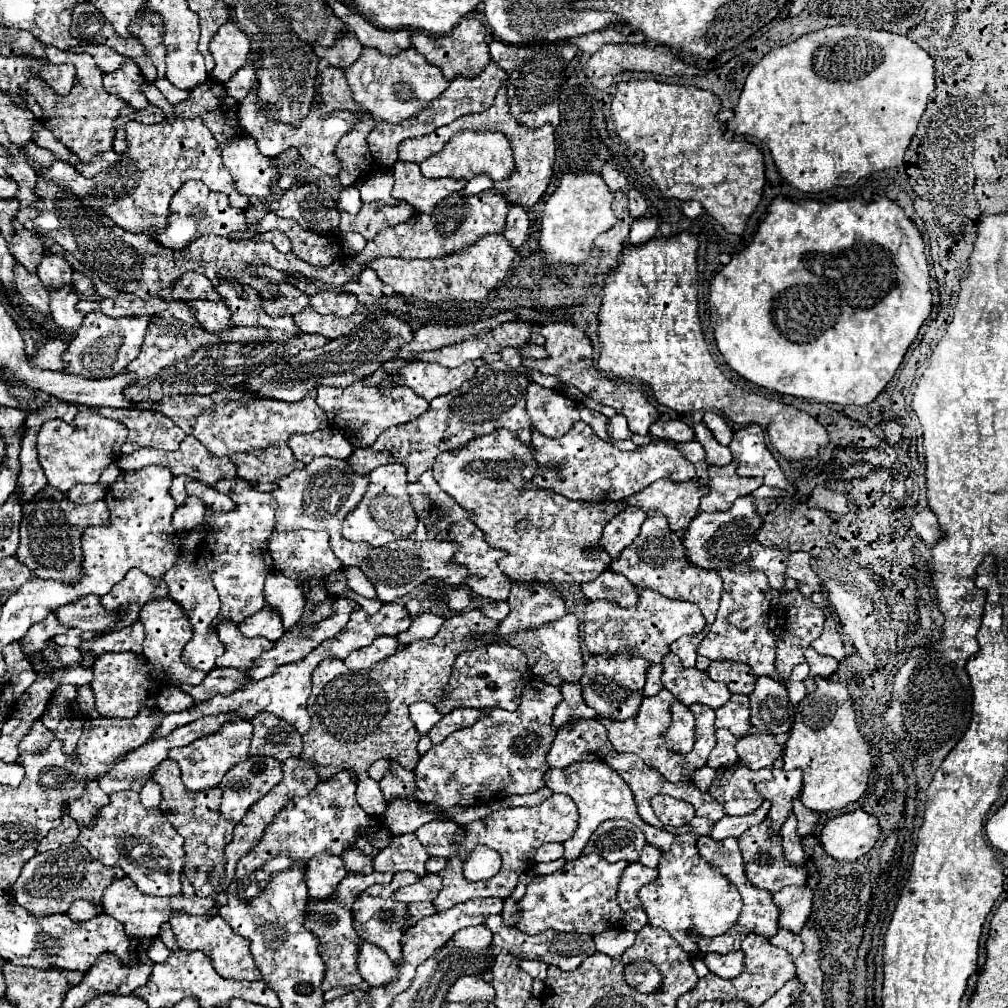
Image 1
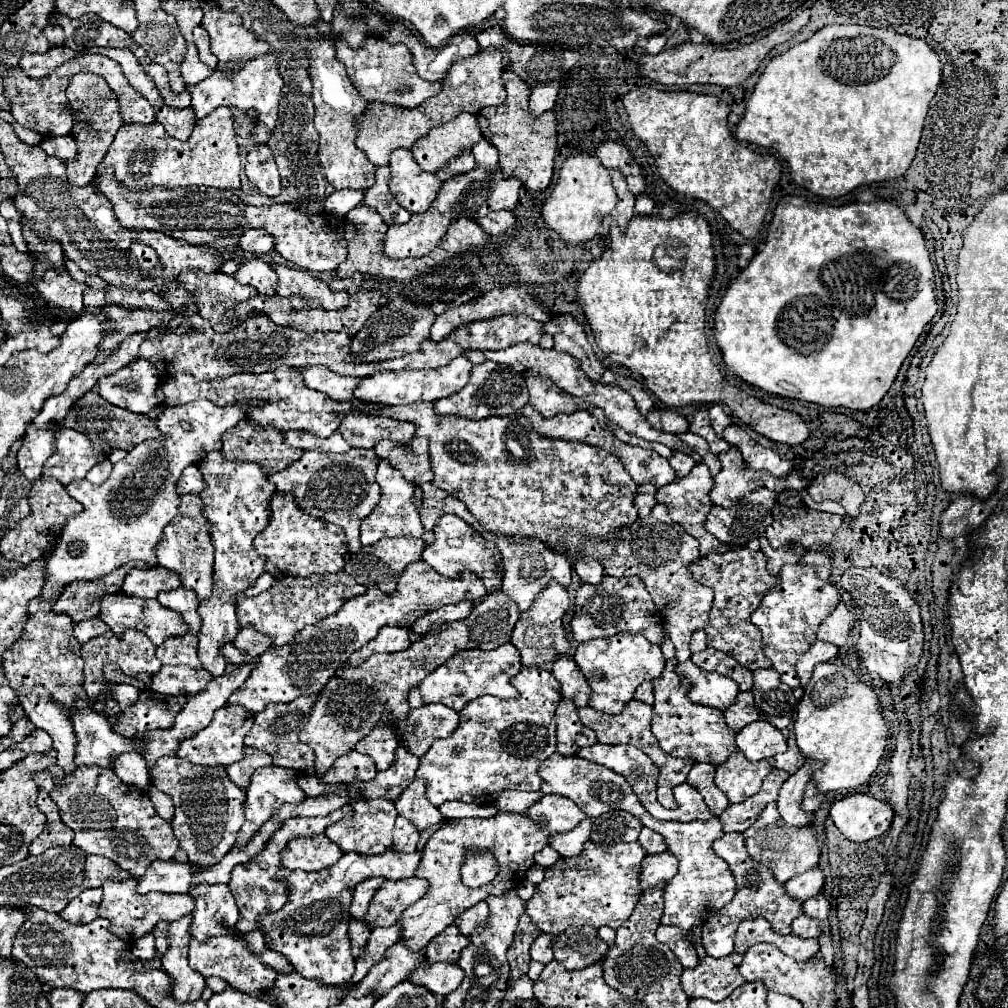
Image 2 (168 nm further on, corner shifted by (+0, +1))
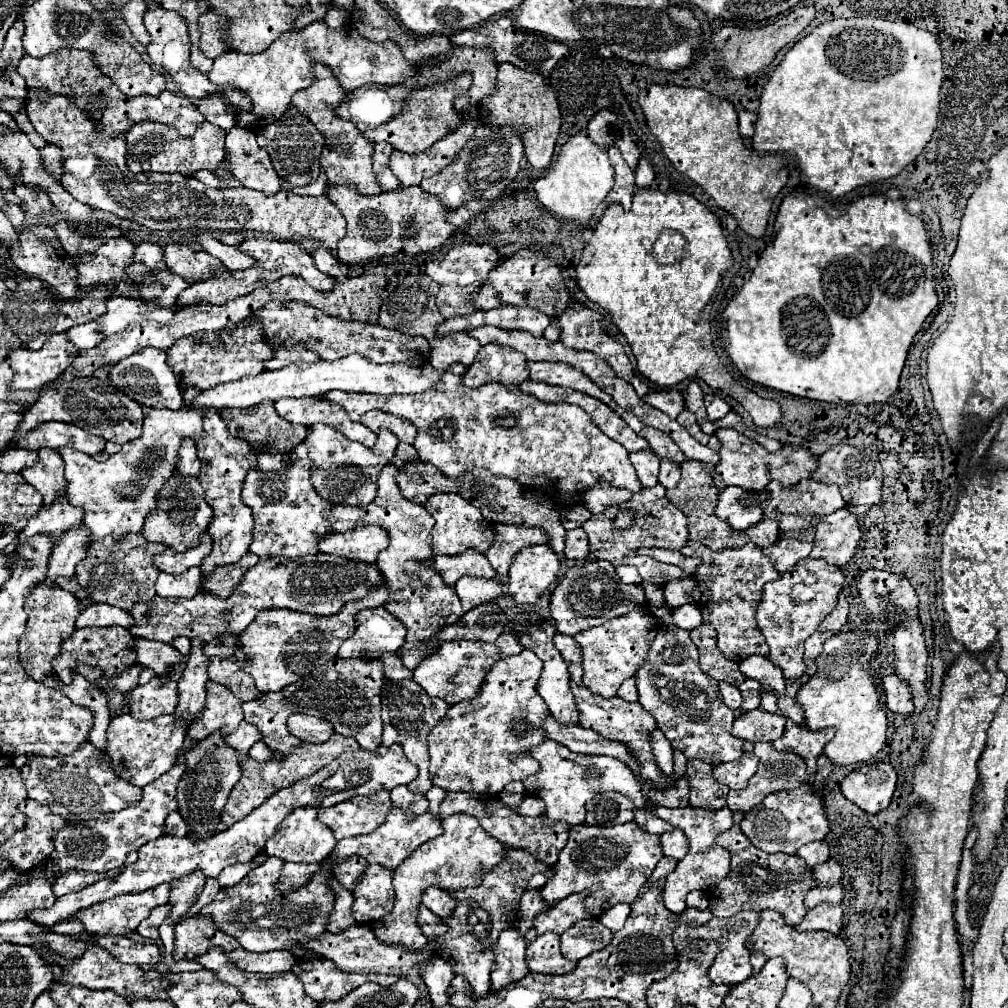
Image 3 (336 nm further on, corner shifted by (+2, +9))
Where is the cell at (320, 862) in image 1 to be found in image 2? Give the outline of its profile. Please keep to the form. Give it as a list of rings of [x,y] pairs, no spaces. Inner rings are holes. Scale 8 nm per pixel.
[[[325,835],[319,837],[299,837],[289,841],[281,853],[281,863],[287,869],[301,871],[321,871],[339,861],[343,851]]]

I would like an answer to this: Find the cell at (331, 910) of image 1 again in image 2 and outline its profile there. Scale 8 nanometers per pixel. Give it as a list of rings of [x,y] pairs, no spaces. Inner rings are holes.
[[[387,851],[379,857],[363,857],[357,853],[345,853],[335,865],[323,871],[305,873],[305,871],[289,871],[281,869],[277,879],[287,881],[289,885],[289,901],[283,909],[259,917],[259,923],[265,931],[265,943],[269,949],[283,953],[295,971],[305,979],[319,981],[323,985],[341,985],[349,981],[355,973],[355,959],[351,957],[349,947],[349,905],[353,889],[365,877],[385,875],[385,879],[399,881],[415,875],[419,867],[421,853],[415,855],[397,855]]]

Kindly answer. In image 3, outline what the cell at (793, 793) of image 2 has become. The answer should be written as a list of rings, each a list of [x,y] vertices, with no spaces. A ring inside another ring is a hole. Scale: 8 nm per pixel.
[[[787,719],[783,735],[777,741],[773,741],[773,745],[777,749],[793,751],[793,753],[801,755],[809,767],[809,773],[815,773],[817,755],[823,751],[823,747],[827,745],[827,741],[831,737],[833,737],[833,729],[811,731],[805,725],[797,725],[791,719]]]

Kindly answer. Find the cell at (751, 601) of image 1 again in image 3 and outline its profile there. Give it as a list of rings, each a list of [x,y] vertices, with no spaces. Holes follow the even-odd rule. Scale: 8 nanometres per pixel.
[[[687,541],[681,549],[687,557],[699,557],[703,563],[697,569],[697,589],[701,591],[701,599],[697,601],[703,621],[711,623],[717,629],[717,647],[731,661],[743,661],[749,655],[767,655],[769,647],[765,645],[765,637],[757,629],[755,621],[755,603],[761,599],[761,589],[765,583],[781,577],[775,571],[773,561],[763,555],[761,547],[755,543],[747,543],[741,549],[723,549],[711,551],[699,541]]]

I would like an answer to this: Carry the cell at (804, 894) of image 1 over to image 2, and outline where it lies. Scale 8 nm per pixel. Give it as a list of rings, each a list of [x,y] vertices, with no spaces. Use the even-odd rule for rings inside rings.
[[[815,867],[803,875],[791,877],[791,881],[787,881],[785,885],[785,891],[789,897],[805,903],[807,899],[815,897],[815,893],[819,893],[821,887],[823,887],[823,873],[819,867]]]

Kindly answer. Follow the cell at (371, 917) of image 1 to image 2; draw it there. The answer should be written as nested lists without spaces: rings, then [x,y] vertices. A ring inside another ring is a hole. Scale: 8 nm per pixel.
[[[373,877],[373,879],[365,879],[361,881],[353,891],[353,903],[351,903],[351,917],[365,923],[365,915],[371,903],[371,897],[377,893],[377,889],[383,885],[383,877]]]

